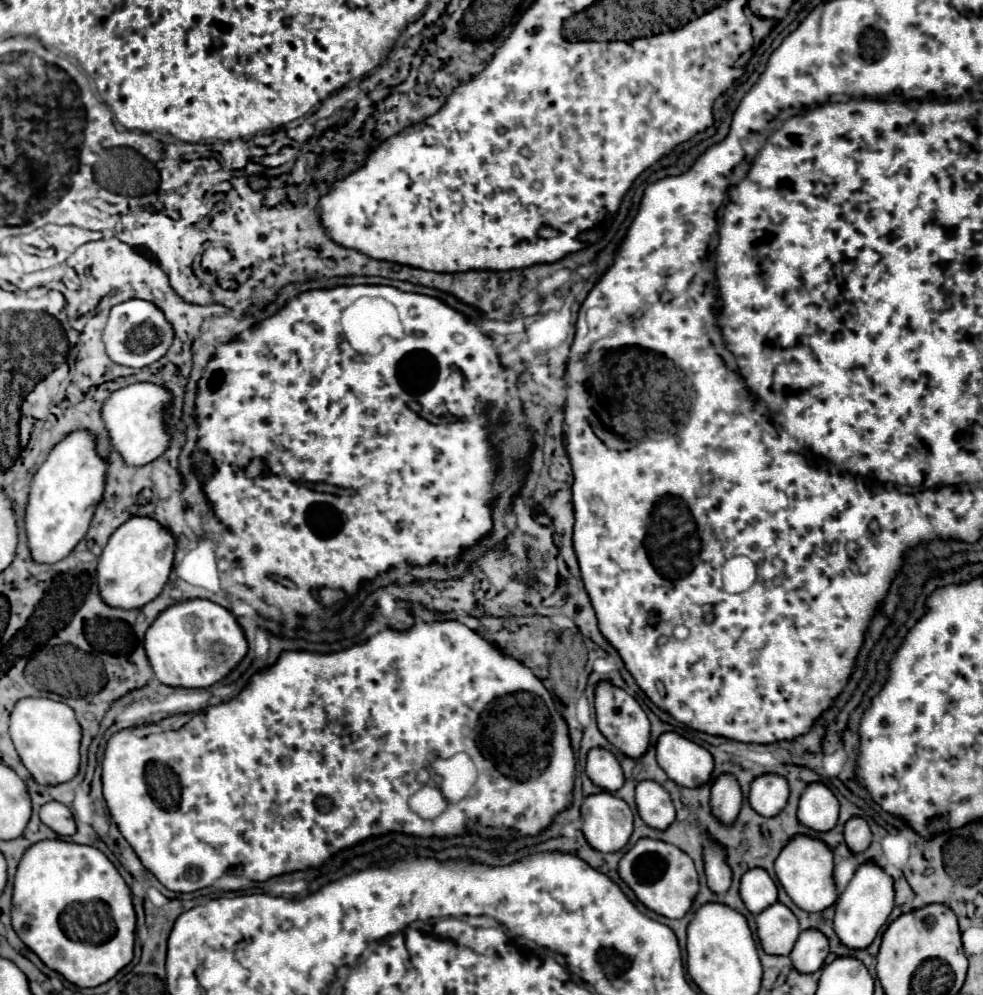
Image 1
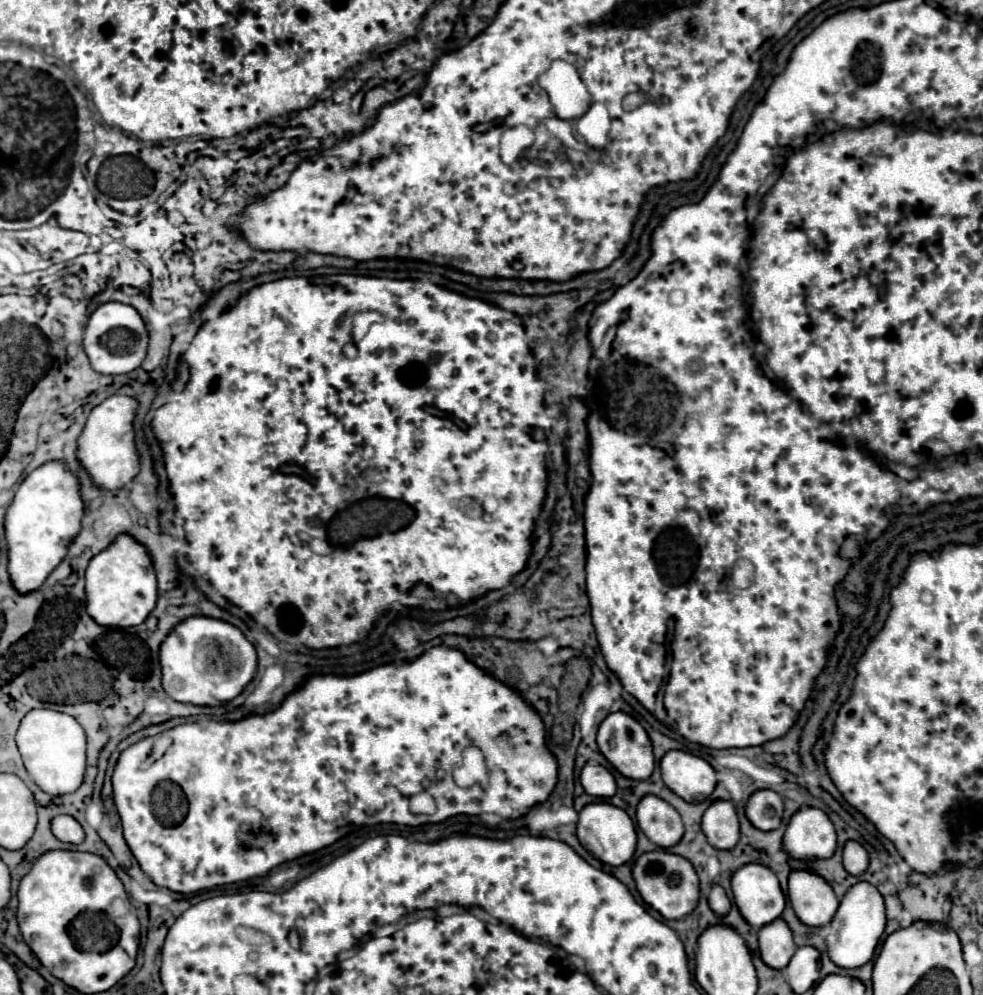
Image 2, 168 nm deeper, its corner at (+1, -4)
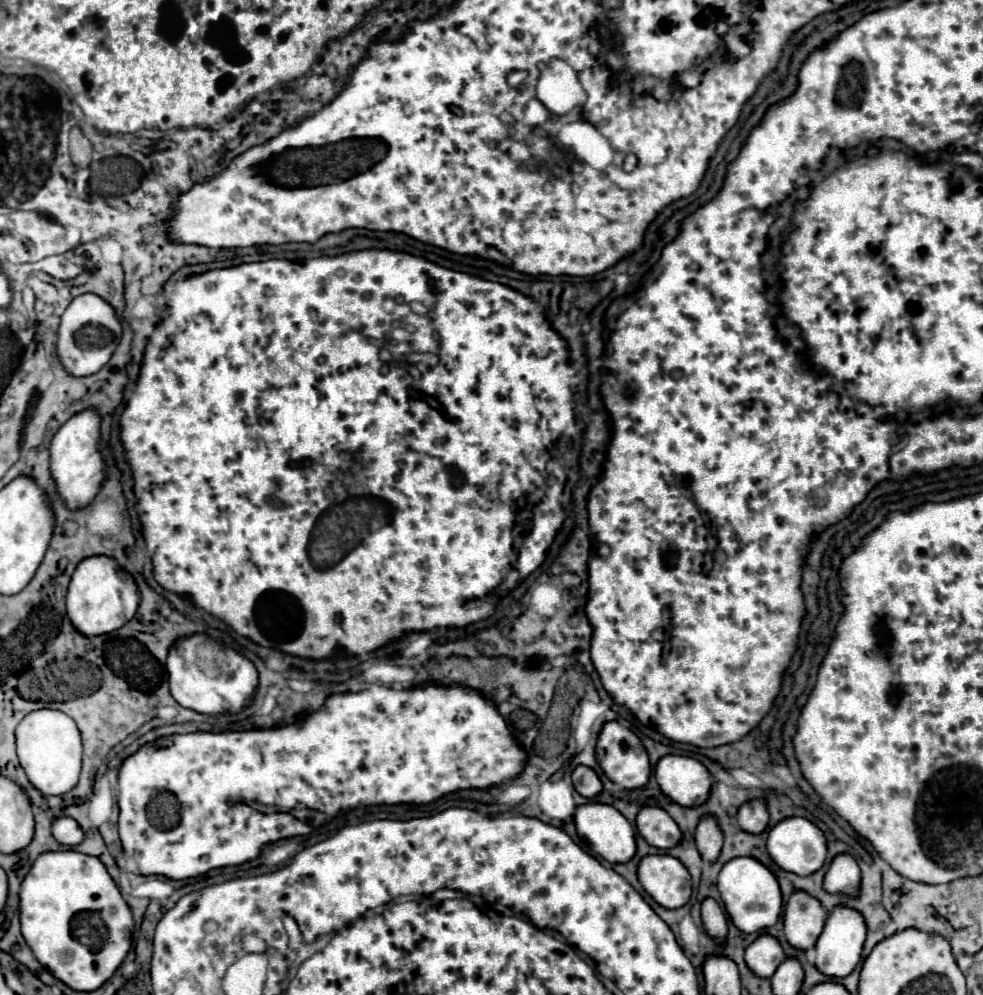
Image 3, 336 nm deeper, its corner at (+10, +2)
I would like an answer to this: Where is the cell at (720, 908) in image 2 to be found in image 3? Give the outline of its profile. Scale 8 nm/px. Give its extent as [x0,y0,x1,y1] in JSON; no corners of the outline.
[702,898,728,944]

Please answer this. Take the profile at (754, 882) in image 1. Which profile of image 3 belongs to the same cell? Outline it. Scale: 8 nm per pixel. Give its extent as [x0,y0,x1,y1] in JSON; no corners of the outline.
[718,858,782,934]

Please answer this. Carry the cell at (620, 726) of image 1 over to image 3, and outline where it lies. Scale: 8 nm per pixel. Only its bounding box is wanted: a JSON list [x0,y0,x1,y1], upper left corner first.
[596,722,650,790]

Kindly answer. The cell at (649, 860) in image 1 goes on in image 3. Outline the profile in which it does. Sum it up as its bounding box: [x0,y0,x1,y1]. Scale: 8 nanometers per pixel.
[638,856,690,908]

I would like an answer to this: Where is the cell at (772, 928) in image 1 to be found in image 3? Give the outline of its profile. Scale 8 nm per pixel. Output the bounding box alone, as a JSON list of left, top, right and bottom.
[744,934,786,978]

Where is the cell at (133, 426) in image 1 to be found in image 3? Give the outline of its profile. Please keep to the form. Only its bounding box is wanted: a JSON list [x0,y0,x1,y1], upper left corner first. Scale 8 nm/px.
[50,410,104,510]

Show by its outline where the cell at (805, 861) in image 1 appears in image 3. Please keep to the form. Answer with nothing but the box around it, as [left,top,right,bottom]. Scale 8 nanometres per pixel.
[784,892,826,950]

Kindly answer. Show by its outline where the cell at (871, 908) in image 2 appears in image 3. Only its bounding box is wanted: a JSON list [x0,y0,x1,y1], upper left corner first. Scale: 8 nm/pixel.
[816,906,866,978]

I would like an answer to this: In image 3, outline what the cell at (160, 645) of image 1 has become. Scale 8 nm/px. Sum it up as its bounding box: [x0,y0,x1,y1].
[166,634,258,716]

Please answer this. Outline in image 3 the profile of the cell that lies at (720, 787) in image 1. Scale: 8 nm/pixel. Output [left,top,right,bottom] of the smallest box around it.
[696,816,724,862]

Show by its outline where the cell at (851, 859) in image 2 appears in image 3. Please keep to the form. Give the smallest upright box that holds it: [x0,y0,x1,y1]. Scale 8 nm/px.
[824,854,860,898]

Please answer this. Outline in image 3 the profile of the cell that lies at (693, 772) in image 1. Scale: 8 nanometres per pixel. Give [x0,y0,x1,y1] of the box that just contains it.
[656,756,712,808]

